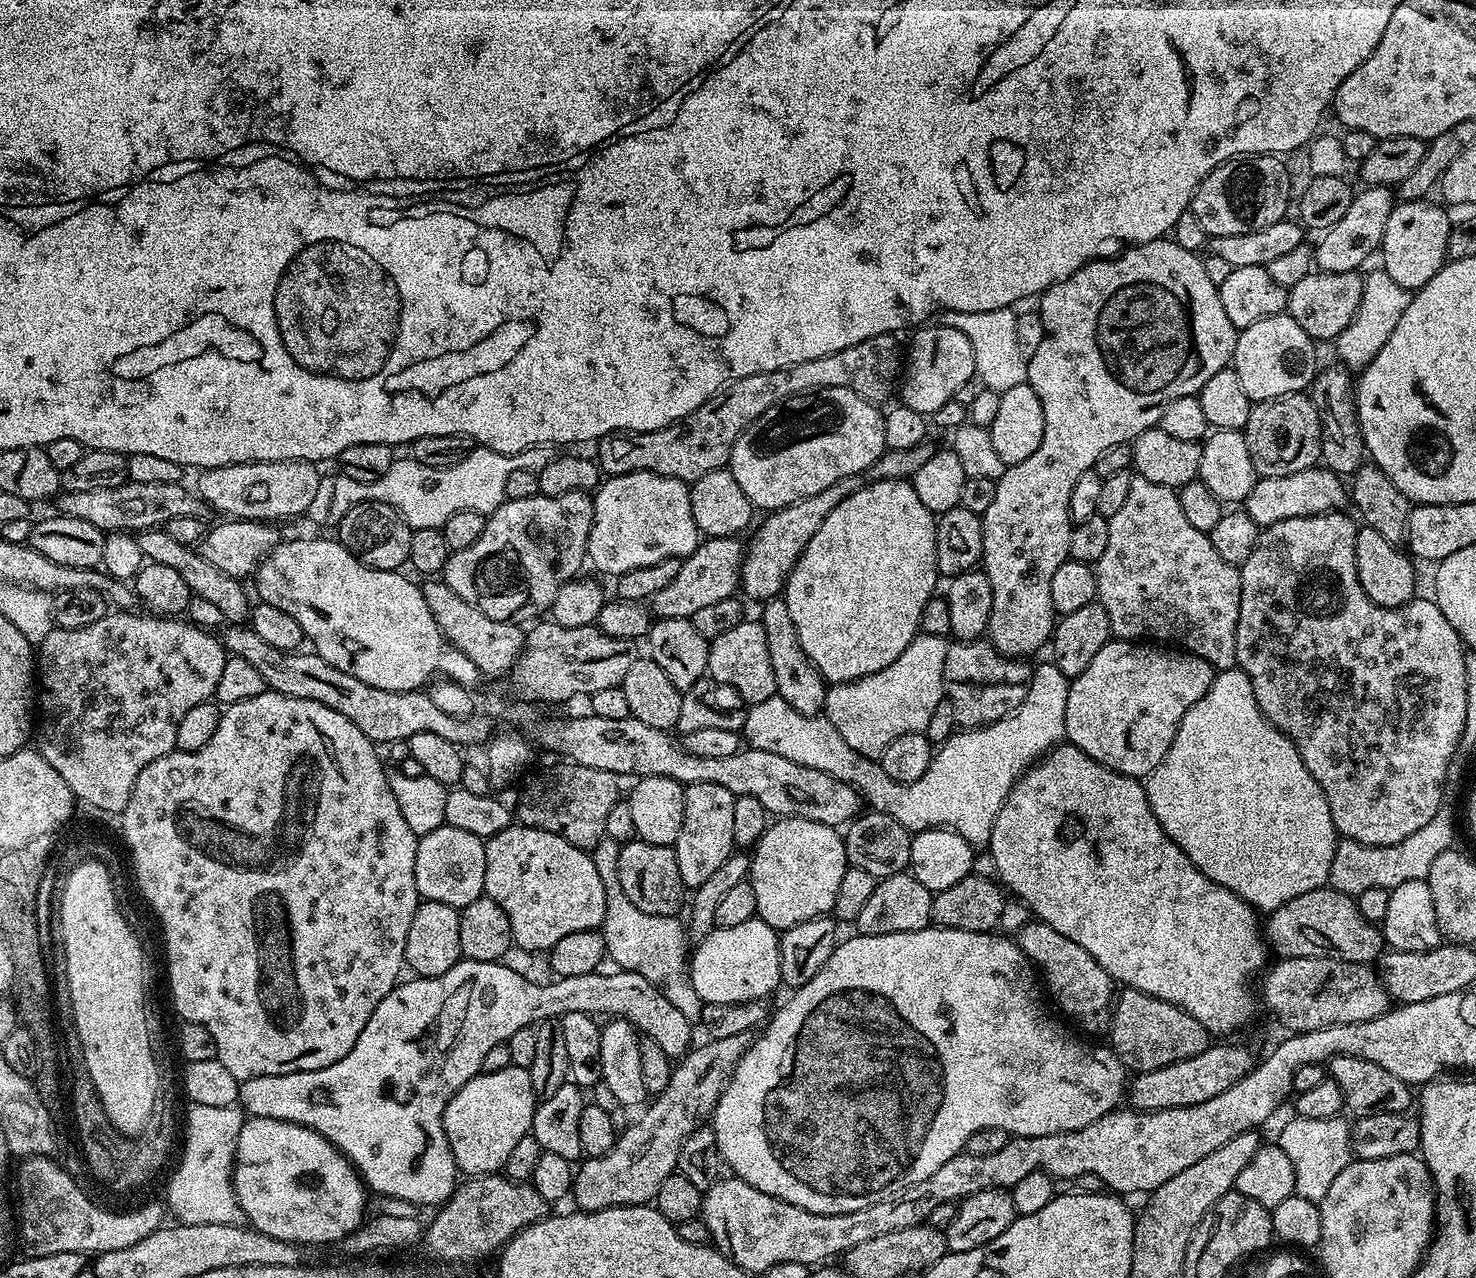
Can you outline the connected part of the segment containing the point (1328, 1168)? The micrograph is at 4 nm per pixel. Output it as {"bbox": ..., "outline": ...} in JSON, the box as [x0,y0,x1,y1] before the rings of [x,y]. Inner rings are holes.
{"bbox":[1278,1115,1352,1202],"outline":[[[1343,1115],[1334,1118],[1302,1118],[1296,1116],[1284,1124],[1284,1129],[1280,1132],[1278,1143],[1282,1150],[1286,1150],[1286,1155],[1294,1165],[1294,1186],[1296,1187],[1295,1195],[1315,1200],[1317,1202],[1326,1198],[1326,1190],[1330,1190],[1330,1182],[1342,1174],[1342,1170],[1348,1164],[1352,1163],[1352,1130],[1349,1121],[1344,1121]]]}

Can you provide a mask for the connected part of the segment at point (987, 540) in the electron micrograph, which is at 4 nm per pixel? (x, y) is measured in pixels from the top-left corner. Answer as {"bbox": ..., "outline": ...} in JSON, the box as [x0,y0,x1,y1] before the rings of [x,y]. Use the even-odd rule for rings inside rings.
{"bbox":[982,238,1238,658],"outline":[[[1171,238],[1151,240],[1145,244],[1129,247],[1124,251],[1128,252],[1114,257],[1113,260],[1096,258],[1090,264],[1083,264],[1077,272],[1070,274],[1070,278],[1051,284],[1038,300],[1040,303],[1038,311],[1044,323],[1044,337],[1042,346],[1038,346],[1037,352],[1034,353],[1034,358],[1027,361],[1027,384],[1032,387],[1034,394],[1038,394],[1038,398],[1042,402],[1042,414],[1044,415],[1042,446],[1038,446],[1038,450],[1034,450],[1034,454],[1030,454],[1030,458],[1005,467],[1000,479],[996,481],[994,503],[984,511],[982,517],[984,525],[982,571],[990,578],[990,590],[992,591],[992,613],[986,636],[1002,656],[1028,658],[1043,643],[1051,641],[1058,613],[1050,602],[1050,582],[1053,580],[1058,566],[1062,566],[1068,560],[1070,538],[1074,527],[1070,514],[1070,493],[1074,491],[1074,482],[1078,482],[1081,474],[1093,471],[1098,458],[1102,458],[1102,454],[1106,454],[1106,450],[1110,450],[1110,446],[1137,440],[1146,429],[1157,427],[1166,406],[1170,406],[1170,402],[1174,402],[1174,398],[1186,398],[1199,394],[1202,386],[1206,386],[1206,381],[1210,377],[1232,363],[1238,330],[1232,325],[1230,318],[1226,318],[1226,310],[1222,310],[1220,289],[1216,288],[1214,282],[1210,282],[1210,278],[1206,275],[1203,259],[1195,252],[1182,250],[1182,246],[1178,246]]]}

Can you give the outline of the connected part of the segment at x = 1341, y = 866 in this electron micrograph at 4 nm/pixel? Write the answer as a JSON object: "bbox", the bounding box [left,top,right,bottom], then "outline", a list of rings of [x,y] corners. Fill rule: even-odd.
{"bbox":[1328,808,1454,896],"outline":[[[1441,808],[1438,814],[1426,822],[1424,827],[1400,843],[1388,847],[1374,847],[1370,844],[1353,840],[1339,839],[1336,844],[1334,859],[1328,875],[1329,887],[1351,896],[1360,895],[1363,890],[1387,888],[1389,890],[1402,882],[1425,880],[1430,866],[1438,854],[1451,849],[1454,838],[1454,820],[1448,808]]]}

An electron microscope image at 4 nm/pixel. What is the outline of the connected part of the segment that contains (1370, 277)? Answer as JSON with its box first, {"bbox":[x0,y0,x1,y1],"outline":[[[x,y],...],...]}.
{"bbox":[1334,270,1413,370],"outline":[[[1383,270],[1367,273],[1364,276],[1364,289],[1362,290],[1362,302],[1346,330],[1338,334],[1334,341],[1336,347],[1335,359],[1349,370],[1362,370],[1374,362],[1378,350],[1386,346],[1386,338],[1394,334],[1394,326],[1398,326],[1402,314],[1406,314],[1406,306],[1410,306],[1413,293],[1407,288],[1398,286],[1390,274]]]}

